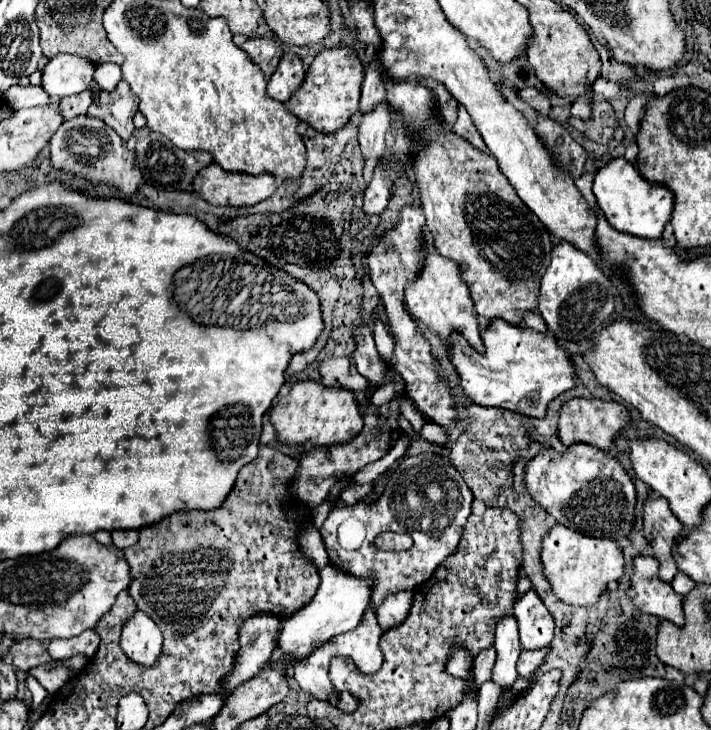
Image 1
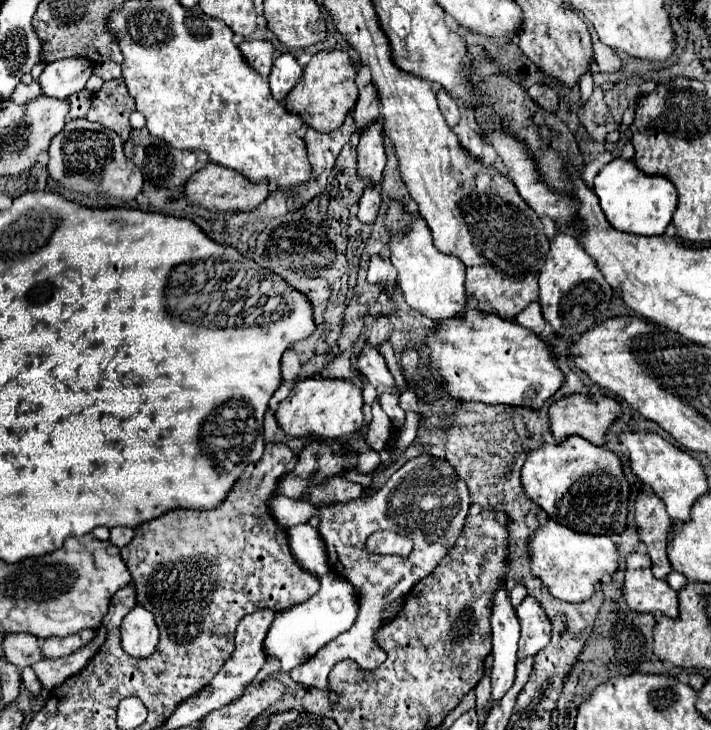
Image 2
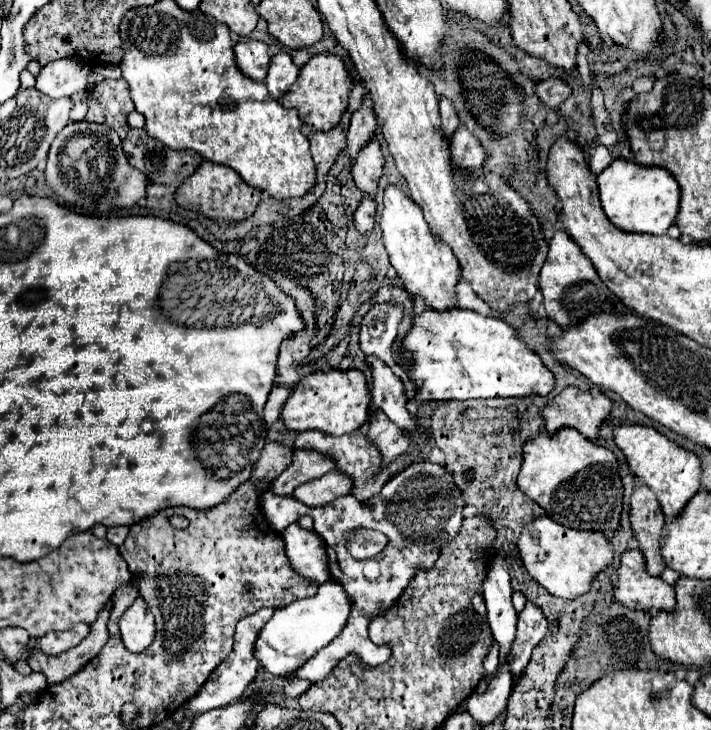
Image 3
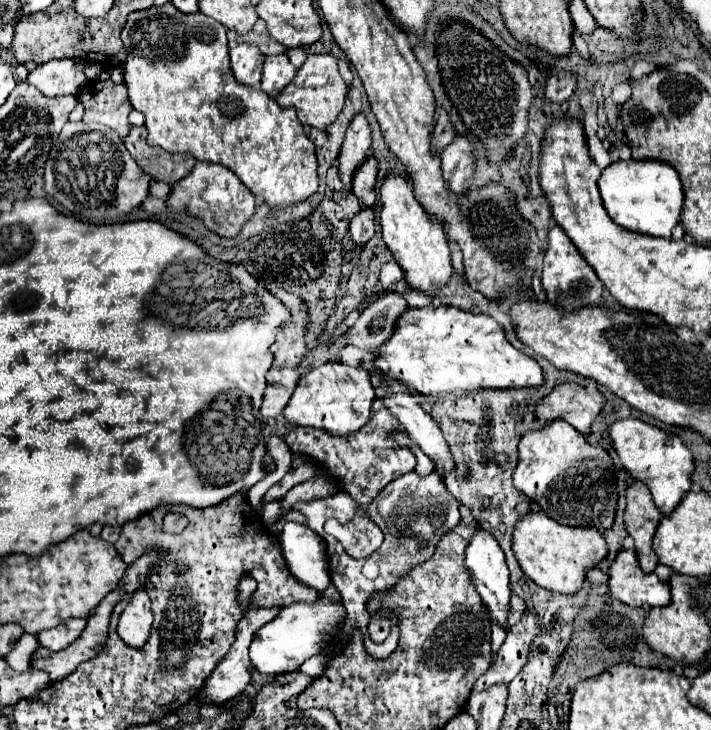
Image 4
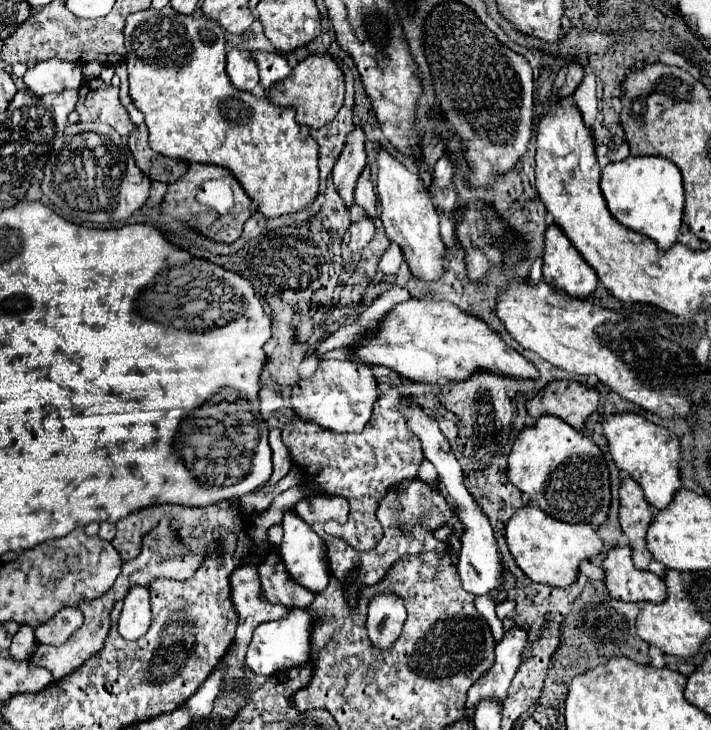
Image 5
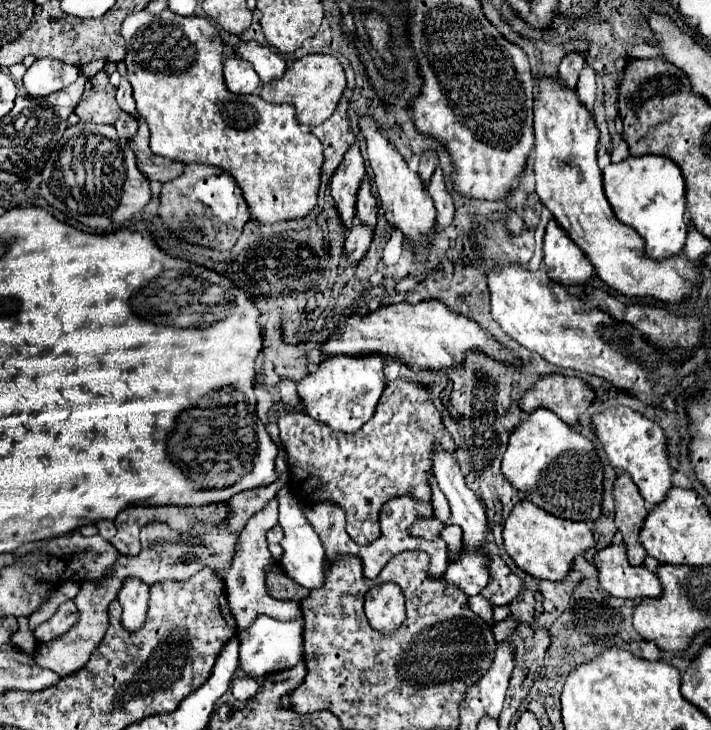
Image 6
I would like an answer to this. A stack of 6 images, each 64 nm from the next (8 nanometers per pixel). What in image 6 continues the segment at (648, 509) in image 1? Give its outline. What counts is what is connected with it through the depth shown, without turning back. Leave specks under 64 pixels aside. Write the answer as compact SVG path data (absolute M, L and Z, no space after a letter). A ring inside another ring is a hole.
M628 474L616 478L614 498L616 498L616 526L624 534L628 560L632 566L642 566L646 552L638 540L638 534L642 530L644 518L648 516L646 502Z

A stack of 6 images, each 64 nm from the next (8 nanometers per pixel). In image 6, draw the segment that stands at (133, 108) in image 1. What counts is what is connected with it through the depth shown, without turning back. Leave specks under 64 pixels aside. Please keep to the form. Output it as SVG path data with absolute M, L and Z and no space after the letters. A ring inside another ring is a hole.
M98 72L86 82L84 94L74 112L82 122L112 124L122 140L130 140L138 130L138 122L116 104L116 88L108 82L104 72Z

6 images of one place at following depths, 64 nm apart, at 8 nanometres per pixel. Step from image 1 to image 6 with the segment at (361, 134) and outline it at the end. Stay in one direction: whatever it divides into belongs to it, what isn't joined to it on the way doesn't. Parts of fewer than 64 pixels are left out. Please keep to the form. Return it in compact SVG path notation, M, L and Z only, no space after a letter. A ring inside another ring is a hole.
M364 178L358 190L358 200L356 200L356 214L360 218L360 222L368 224L368 226L376 226L376 216L378 216L378 206L376 206L376 198L372 194L370 188L370 180Z

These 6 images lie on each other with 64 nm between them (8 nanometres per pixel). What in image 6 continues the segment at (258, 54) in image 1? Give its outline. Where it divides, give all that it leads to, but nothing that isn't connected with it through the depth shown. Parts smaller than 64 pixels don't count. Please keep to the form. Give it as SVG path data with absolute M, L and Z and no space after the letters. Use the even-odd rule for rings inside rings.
M232 54L224 62L224 78L226 86L234 94L254 94L254 90L260 84L260 78L256 76L256 70L248 60L240 60L238 54Z

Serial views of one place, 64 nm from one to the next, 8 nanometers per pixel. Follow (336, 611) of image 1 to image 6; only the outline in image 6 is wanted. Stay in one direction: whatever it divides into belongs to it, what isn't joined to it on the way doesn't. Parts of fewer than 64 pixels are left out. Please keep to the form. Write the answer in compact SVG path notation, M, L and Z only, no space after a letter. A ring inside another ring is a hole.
M260 616L248 630L238 632L240 638L240 668L252 676L268 676L272 672L282 672L298 662L304 660L304 620L288 620L288 622L278 622L268 616Z

